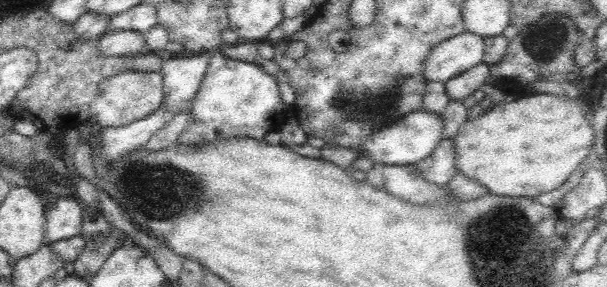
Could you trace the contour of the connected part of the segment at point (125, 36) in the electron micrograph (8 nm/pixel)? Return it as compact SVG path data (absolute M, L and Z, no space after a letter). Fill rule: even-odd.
M112 30L106 32L97 42L102 55L111 57L136 56L145 45L145 37L137 31Z

